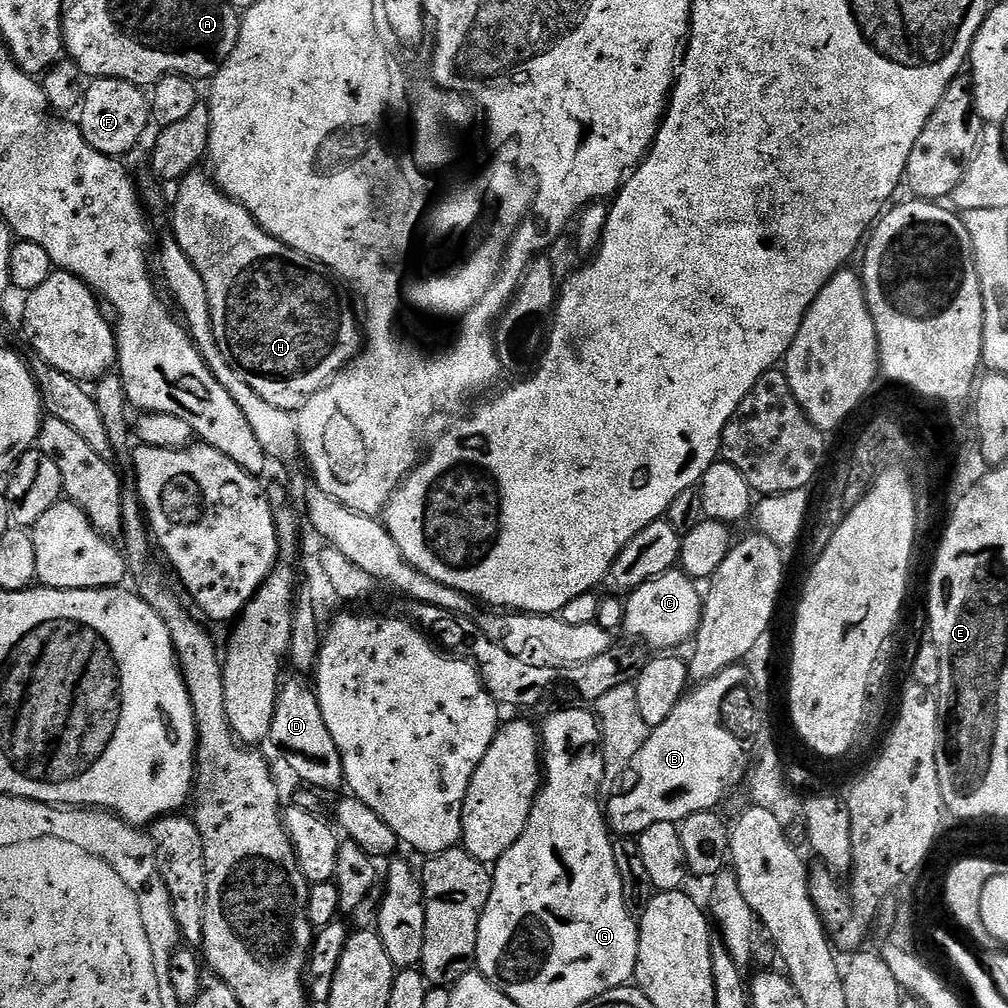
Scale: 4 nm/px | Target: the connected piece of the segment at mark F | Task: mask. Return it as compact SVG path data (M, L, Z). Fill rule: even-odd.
M114 78L93 79L92 84L83 89L82 99L78 105L78 113L80 112L80 120L78 119L78 127L80 133L86 138L86 142L90 146L94 146L94 150L98 150L107 156L124 158L124 155L139 142L144 136L144 131L150 128L150 100L146 95L145 89L138 84L131 84L125 80L115 80Z

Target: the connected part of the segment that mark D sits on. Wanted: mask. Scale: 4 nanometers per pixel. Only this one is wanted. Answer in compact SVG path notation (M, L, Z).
M288 679L281 683L268 740L276 743L282 751L293 752L304 759L293 762L292 772L310 787L336 788L344 784L342 754L338 754L338 746L334 746L334 738L330 738L330 730L326 730L326 718L322 718L315 691L309 685L307 688L300 680Z

